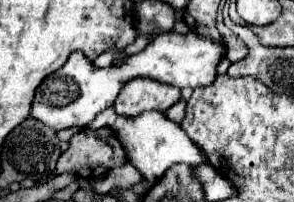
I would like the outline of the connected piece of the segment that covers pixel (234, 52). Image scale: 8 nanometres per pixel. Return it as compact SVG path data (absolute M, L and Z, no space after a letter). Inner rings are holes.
M223 31L223 39L225 39L225 45L227 45L227 59L229 61L239 61L239 59L243 59L247 55L247 47L233 33Z

